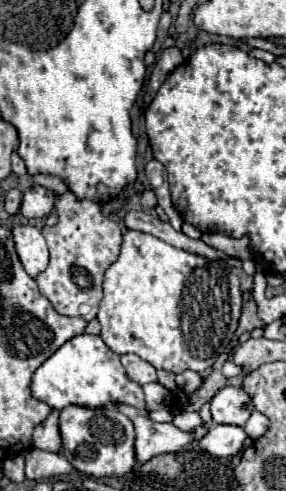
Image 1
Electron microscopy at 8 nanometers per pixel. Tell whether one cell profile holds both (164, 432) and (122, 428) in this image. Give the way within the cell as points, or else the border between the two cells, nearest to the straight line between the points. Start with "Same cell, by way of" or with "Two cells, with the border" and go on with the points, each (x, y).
Two cells, with the border (113, 405), (118, 411), (129, 417), (130, 421), (134, 424), (136, 432), (135, 452), (138, 465)

